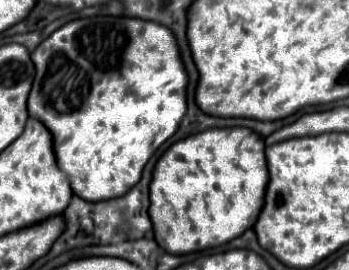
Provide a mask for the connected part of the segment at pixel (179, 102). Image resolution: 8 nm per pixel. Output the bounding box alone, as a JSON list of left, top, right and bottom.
[27,17,187,201]

